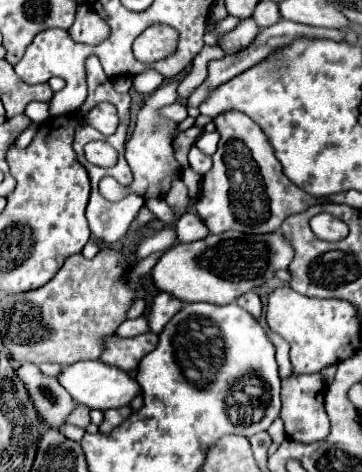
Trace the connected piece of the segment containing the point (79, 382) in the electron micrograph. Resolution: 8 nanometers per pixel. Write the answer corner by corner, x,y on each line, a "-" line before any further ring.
96,359
96,361
80,361
80,363
64,367
64,371
60,373
58,381
74,397
76,403
88,405
92,409
102,409
102,411
124,407
142,391
138,381
132,379
126,371
122,371
118,367
112,367
112,365
108,365
108,363
100,361
100,359

